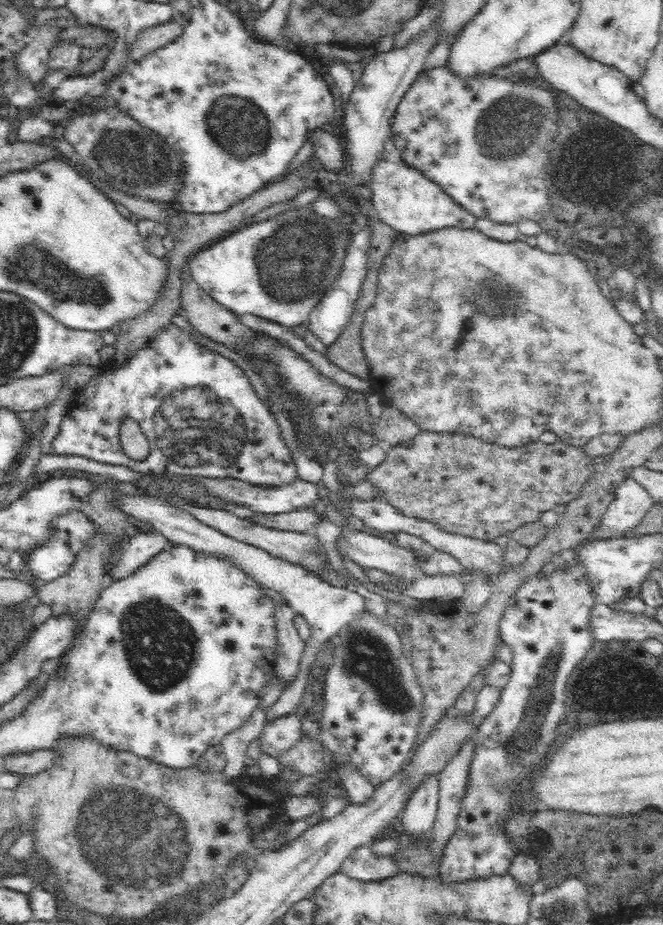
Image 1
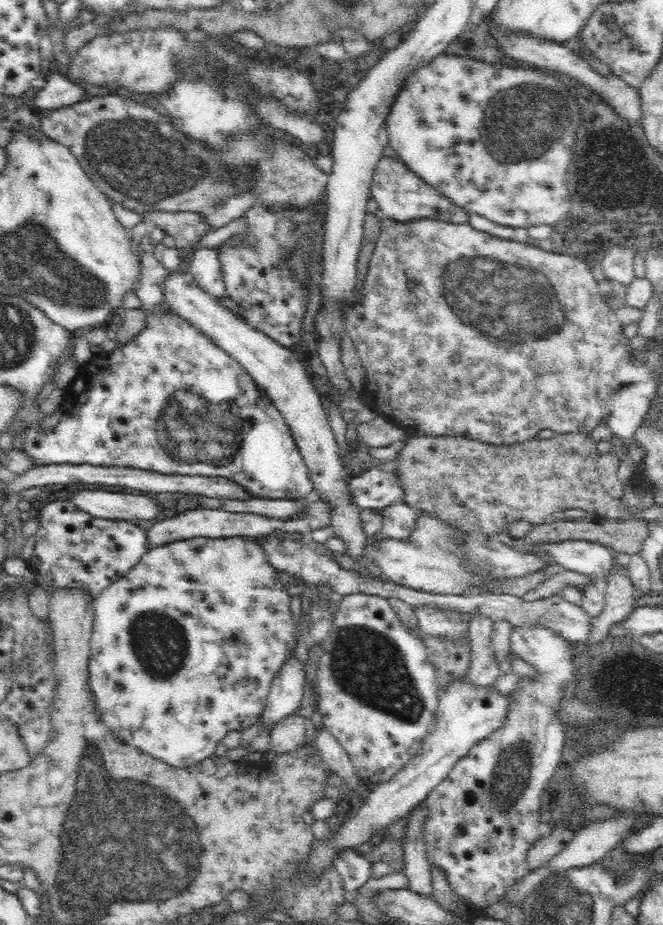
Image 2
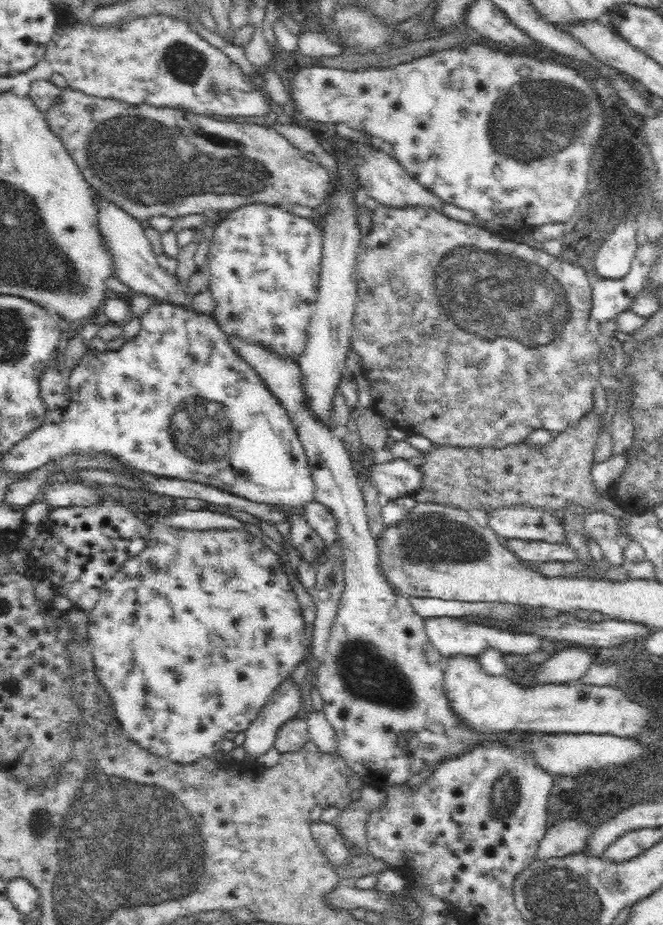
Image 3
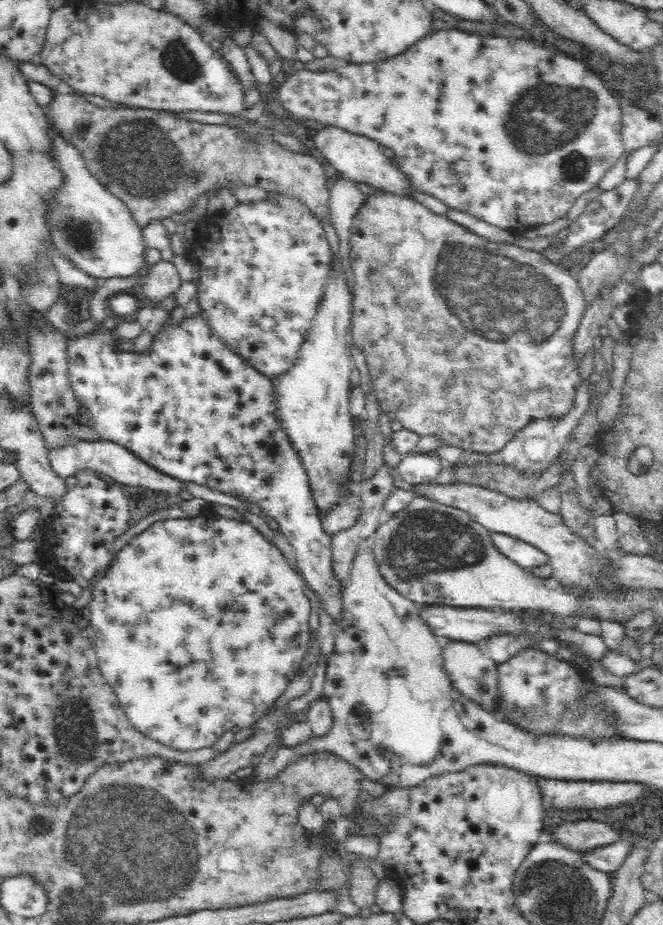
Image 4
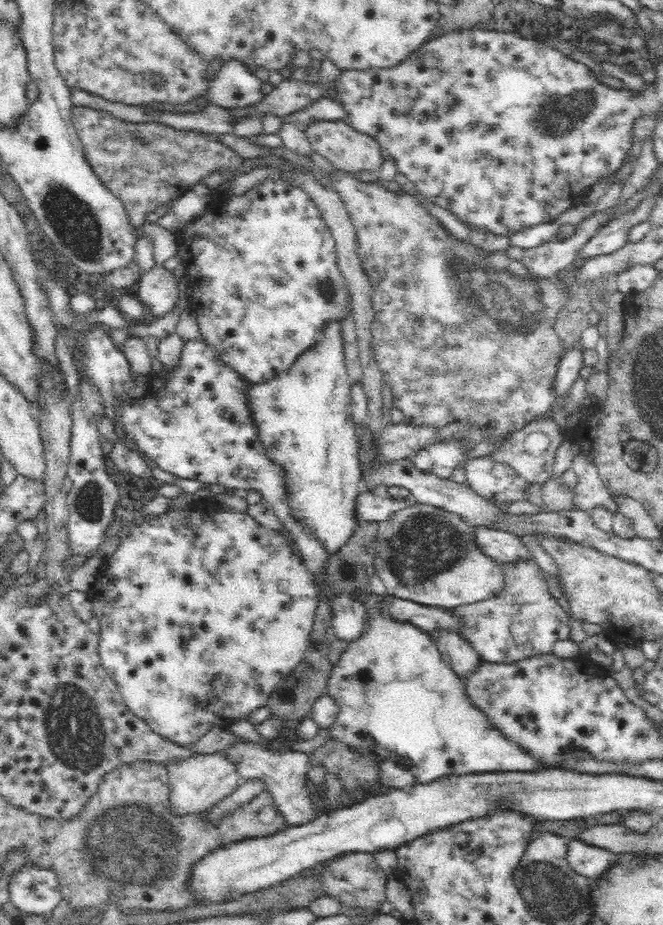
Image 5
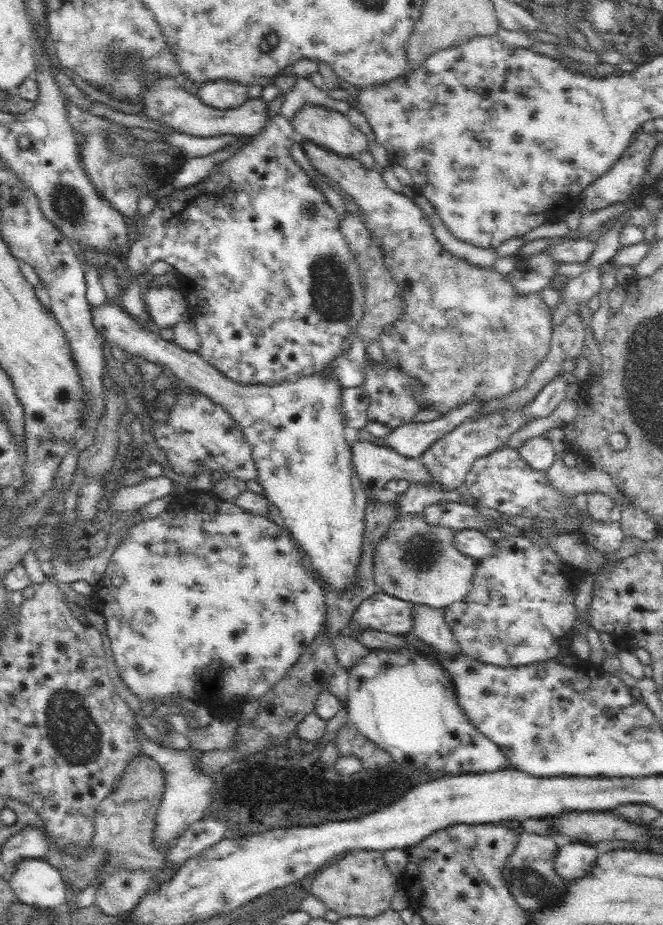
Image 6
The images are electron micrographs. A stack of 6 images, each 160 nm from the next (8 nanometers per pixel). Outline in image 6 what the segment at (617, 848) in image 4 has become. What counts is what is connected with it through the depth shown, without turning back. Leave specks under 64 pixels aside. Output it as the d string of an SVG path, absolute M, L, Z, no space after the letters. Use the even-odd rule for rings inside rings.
M566 844L554 854L552 869L562 880L574 880L584 876L596 860L596 850L584 844Z

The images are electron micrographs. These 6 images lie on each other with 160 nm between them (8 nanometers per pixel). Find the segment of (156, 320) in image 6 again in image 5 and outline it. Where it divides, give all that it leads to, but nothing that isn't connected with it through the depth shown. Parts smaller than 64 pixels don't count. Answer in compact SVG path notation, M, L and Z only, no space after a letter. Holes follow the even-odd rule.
M154 265L141 274L136 296L147 305L149 317L162 318L165 314L182 310L177 281L163 266Z

